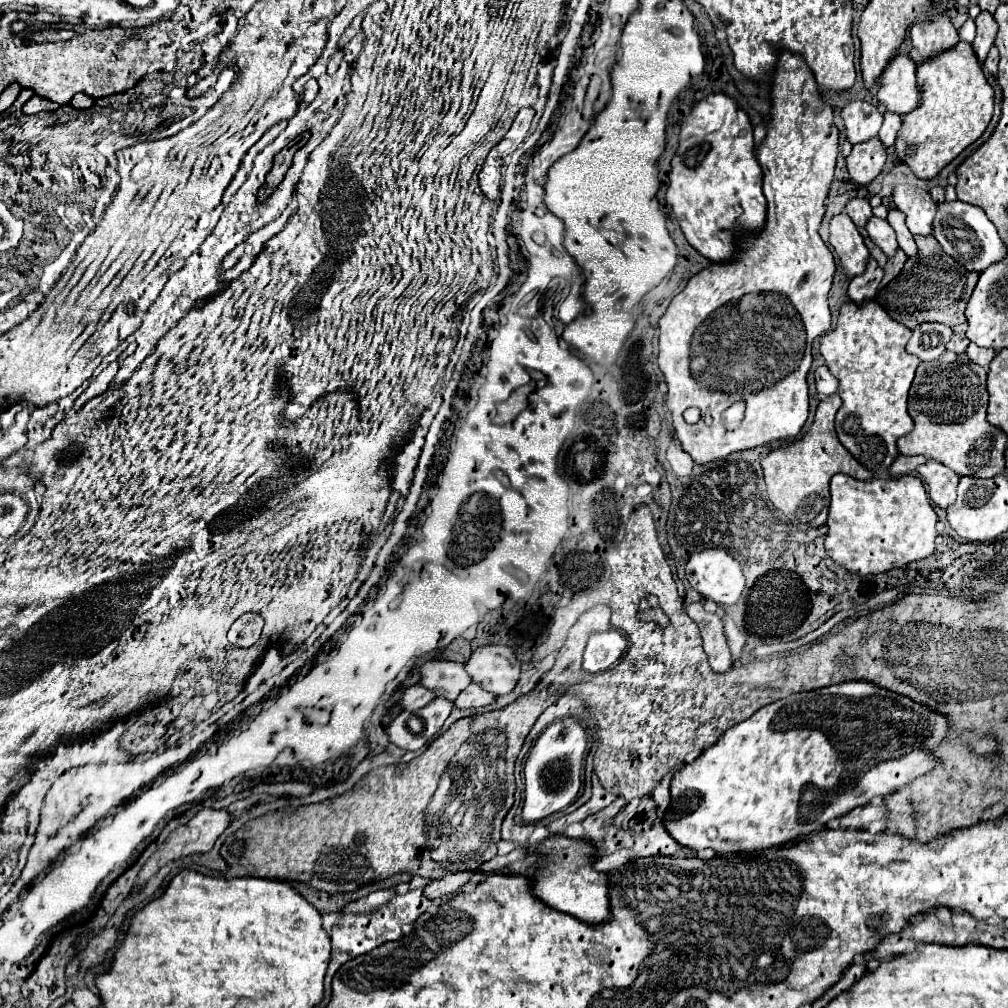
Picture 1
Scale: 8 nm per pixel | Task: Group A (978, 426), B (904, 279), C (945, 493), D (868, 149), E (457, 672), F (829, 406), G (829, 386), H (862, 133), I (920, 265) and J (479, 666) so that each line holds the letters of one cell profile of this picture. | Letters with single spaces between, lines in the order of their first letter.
A
B I
C
D
E
F
G
H
J

